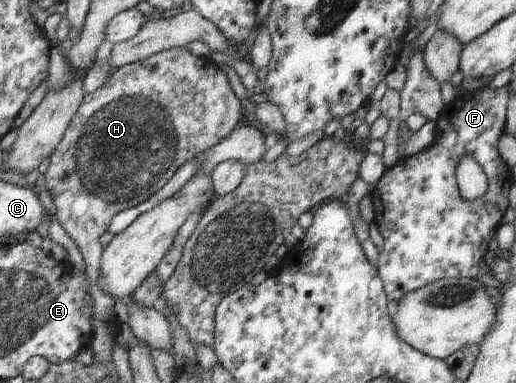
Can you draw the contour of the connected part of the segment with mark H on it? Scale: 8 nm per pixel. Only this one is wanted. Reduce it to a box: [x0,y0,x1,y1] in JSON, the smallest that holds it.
[45,48,245,366]

